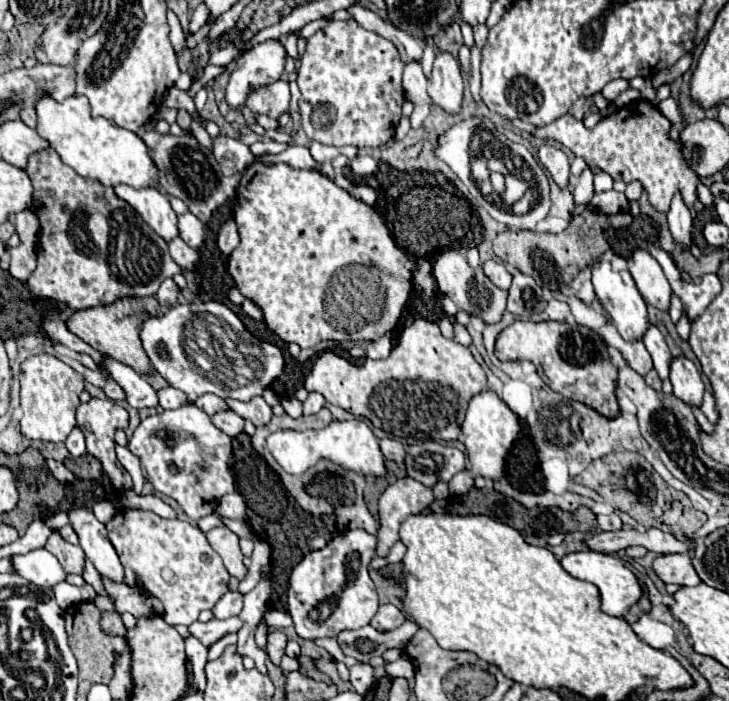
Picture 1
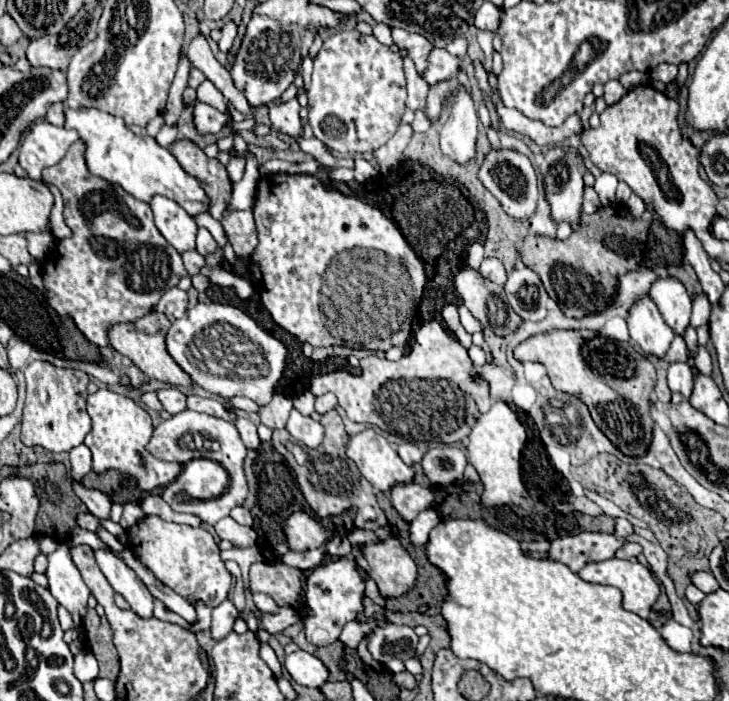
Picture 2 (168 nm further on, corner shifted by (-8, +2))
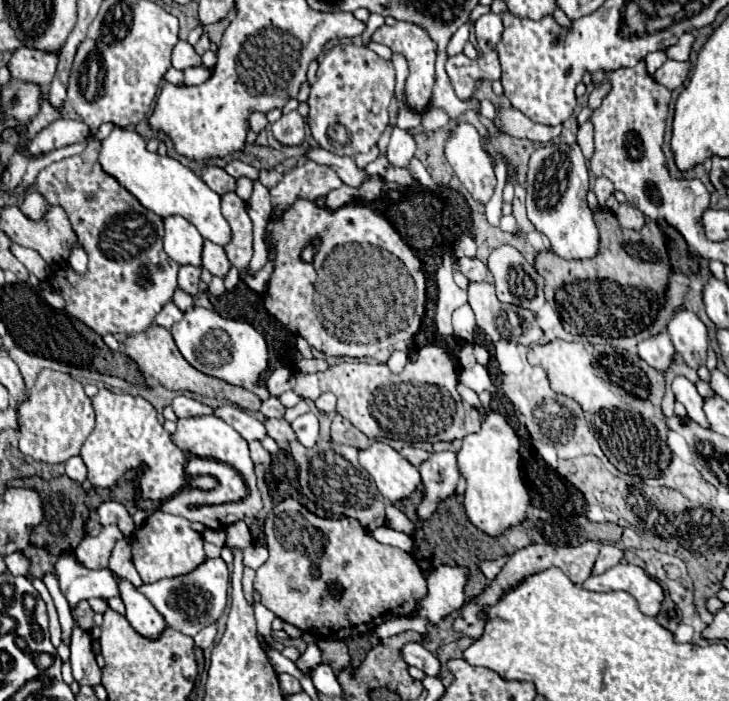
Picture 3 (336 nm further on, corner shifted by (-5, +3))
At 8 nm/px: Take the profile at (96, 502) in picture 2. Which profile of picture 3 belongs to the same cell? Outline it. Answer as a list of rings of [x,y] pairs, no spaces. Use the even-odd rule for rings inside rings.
[[[103,501],[97,507],[97,515],[99,515],[101,525],[109,525],[109,523],[119,525],[119,529],[125,533],[125,537],[131,537],[135,531],[135,525],[133,525],[125,505],[121,505],[119,501]]]

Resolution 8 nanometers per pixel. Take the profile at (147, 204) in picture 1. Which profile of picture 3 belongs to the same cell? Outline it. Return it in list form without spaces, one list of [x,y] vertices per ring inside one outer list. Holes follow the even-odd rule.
[[[169,215],[163,219],[165,235],[163,249],[179,265],[199,265],[201,263],[201,235],[199,231],[181,215]]]

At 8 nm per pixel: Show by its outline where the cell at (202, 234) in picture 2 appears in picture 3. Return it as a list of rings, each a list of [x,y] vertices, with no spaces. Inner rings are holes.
[[[209,241],[203,243],[201,261],[203,261],[203,267],[207,271],[211,271],[211,275],[219,275],[219,277],[225,277],[225,273],[231,267],[231,263],[229,263],[223,247],[217,247],[215,243],[209,243]]]

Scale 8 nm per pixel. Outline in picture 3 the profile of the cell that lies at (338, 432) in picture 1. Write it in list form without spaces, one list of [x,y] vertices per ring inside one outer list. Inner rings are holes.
[[[379,439],[359,451],[359,463],[371,475],[381,495],[391,503],[409,497],[421,485],[419,471]]]

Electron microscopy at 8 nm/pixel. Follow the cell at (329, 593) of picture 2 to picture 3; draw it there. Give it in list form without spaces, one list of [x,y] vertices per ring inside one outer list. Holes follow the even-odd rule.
[[[309,633],[309,635],[311,635],[311,639],[313,639],[313,643],[309,643],[307,651],[303,653],[303,663],[305,663],[307,667],[313,667],[313,665],[321,663],[321,651],[319,651],[319,647],[317,647],[317,637],[315,637],[313,633]]]

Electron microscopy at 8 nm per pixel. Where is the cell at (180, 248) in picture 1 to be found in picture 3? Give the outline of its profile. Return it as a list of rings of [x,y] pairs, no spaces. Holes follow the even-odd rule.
[[[181,265],[179,267],[179,287],[183,291],[187,291],[189,295],[195,295],[199,289],[199,275],[201,275],[201,267],[193,267],[193,265]]]

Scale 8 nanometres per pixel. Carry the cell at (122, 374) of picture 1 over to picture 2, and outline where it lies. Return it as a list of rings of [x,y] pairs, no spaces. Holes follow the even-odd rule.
[[[166,388],[158,392],[158,398],[168,414],[180,414],[186,410],[186,396],[178,388]]]

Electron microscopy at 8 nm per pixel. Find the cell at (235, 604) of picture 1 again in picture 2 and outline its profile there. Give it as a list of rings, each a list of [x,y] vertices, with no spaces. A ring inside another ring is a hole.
[[[224,600],[220,606],[216,606],[212,612],[212,628],[210,628],[212,638],[222,640],[232,630],[236,616],[238,616],[238,612],[230,600]]]

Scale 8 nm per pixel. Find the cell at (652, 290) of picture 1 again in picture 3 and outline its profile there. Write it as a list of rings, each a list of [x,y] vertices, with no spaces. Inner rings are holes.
[[[679,307],[677,311],[673,311],[667,331],[671,335],[675,351],[683,355],[689,367],[697,369],[699,365],[705,365],[709,337],[705,325],[691,309]]]

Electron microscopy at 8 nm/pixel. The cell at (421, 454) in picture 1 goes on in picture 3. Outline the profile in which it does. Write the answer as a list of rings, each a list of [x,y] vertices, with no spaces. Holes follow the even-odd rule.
[[[453,451],[431,453],[429,459],[421,463],[419,473],[425,485],[425,497],[419,507],[419,517],[427,519],[437,509],[439,501],[455,493],[455,487],[459,481],[457,455]]]

